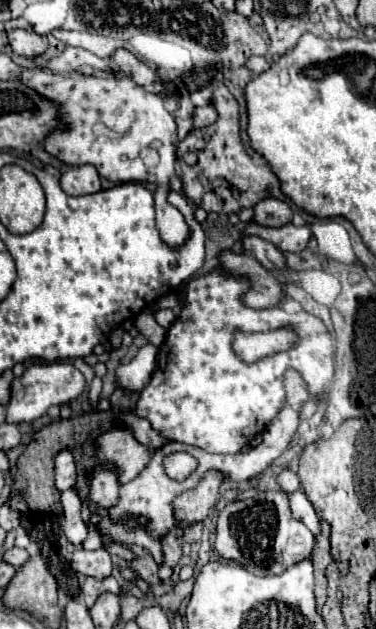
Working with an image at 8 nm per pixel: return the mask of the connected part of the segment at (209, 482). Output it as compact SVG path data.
M207 470L195 488L179 494L171 504L175 512L175 526L187 530L189 526L203 522L217 502L221 484L223 474L219 470Z

